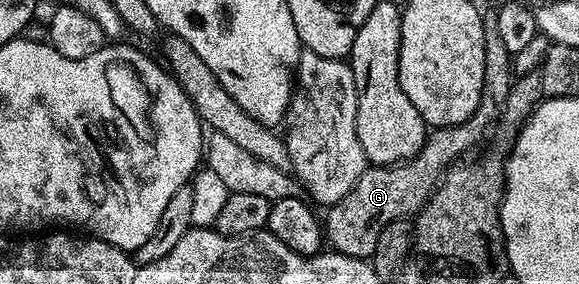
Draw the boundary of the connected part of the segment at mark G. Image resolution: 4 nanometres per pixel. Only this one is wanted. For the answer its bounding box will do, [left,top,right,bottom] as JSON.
[322,16,514,259]

